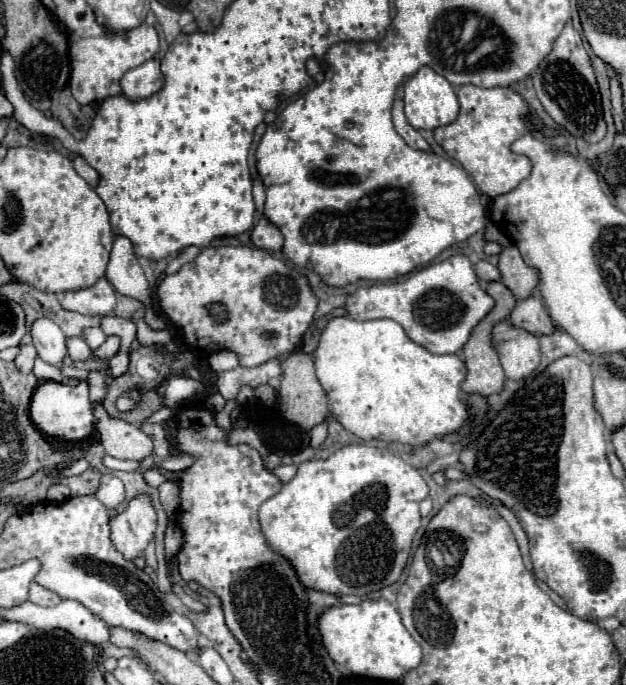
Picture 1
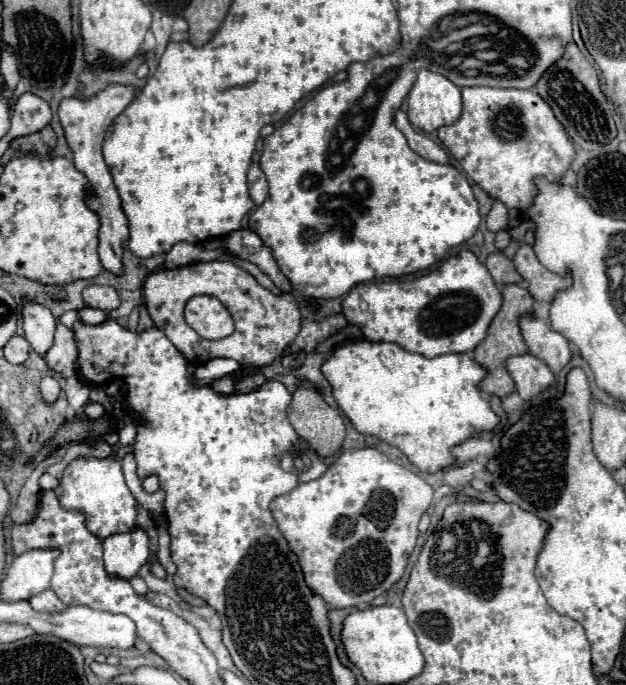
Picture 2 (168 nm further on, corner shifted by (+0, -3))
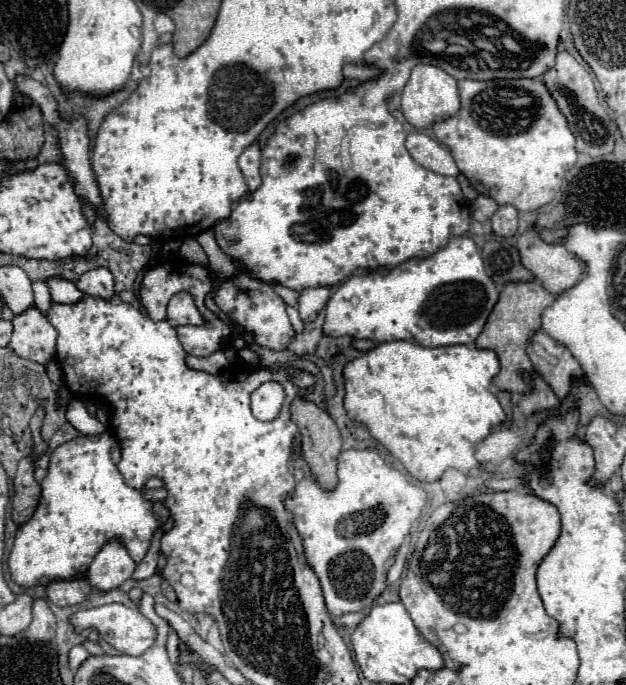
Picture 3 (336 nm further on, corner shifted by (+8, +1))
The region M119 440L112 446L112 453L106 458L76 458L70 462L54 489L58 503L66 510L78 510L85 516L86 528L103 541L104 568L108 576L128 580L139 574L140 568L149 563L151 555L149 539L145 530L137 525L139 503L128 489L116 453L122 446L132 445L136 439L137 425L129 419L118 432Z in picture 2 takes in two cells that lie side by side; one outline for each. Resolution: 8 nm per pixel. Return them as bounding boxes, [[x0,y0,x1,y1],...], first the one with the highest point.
[[54,419,139,541],[103,530,151,580]]

